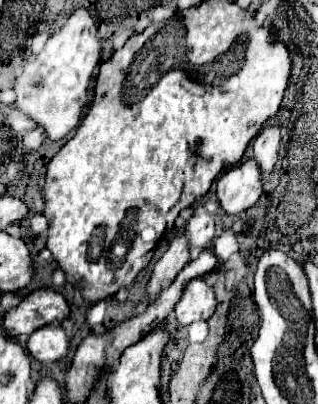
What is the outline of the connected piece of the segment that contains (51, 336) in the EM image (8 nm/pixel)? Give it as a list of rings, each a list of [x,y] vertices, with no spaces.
[[[41,327],[39,331],[31,333],[27,339],[27,351],[39,359],[41,363],[45,361],[59,361],[67,355],[69,351],[69,337],[63,327]]]

